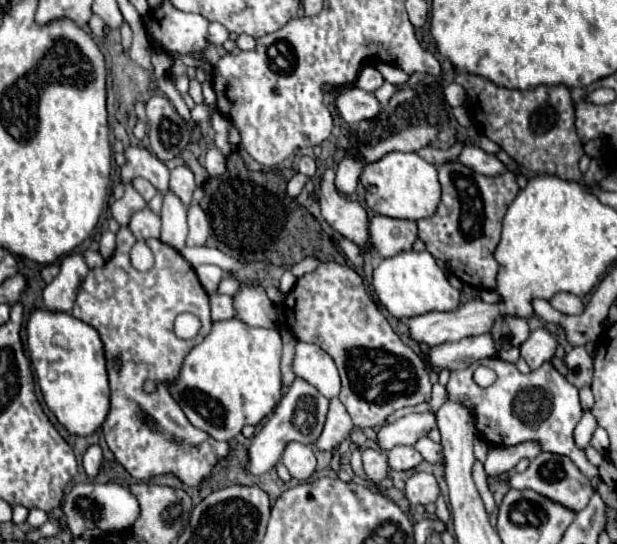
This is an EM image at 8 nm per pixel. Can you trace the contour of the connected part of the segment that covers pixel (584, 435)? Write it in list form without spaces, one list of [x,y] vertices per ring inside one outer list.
[[[584,411],[582,419],[578,421],[578,425],[574,429],[574,443],[580,449],[586,449],[590,445],[590,439],[592,439],[592,433],[596,431],[596,427],[598,427],[598,421],[592,415],[592,411]]]

